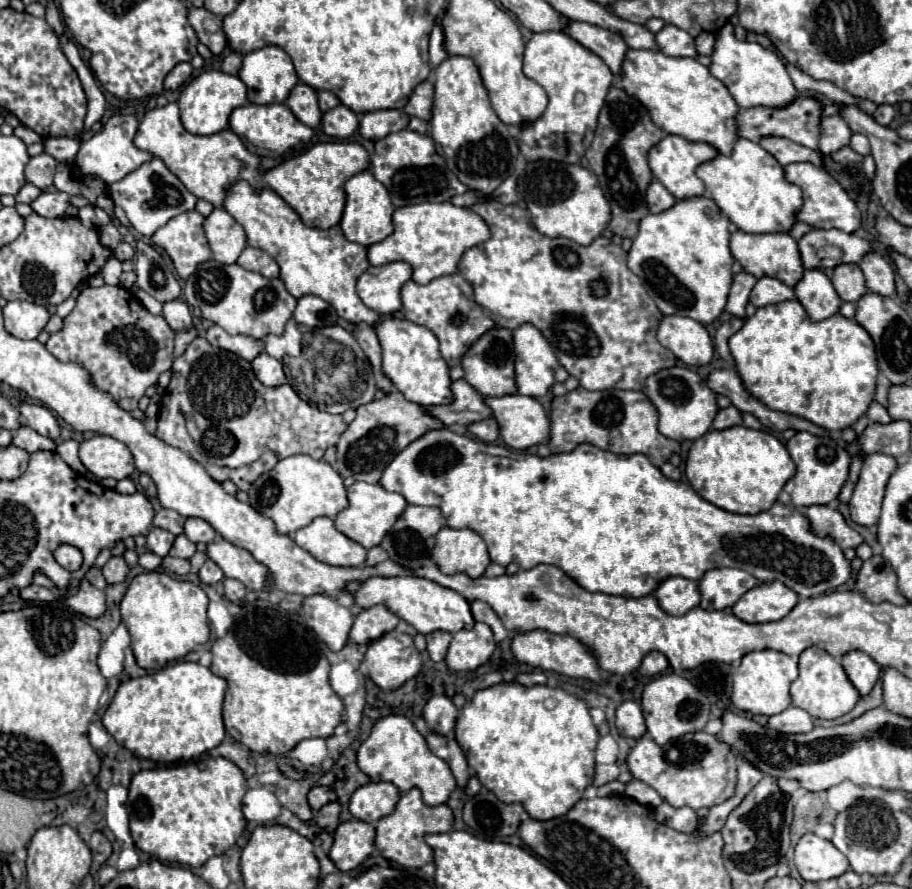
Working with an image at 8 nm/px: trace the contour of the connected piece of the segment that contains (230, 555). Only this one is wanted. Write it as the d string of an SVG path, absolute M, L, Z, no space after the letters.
M217 538L207 544L207 556L223 570L225 578L235 578L247 586L247 590L271 588L267 580L267 568L245 550L231 544L225 538Z

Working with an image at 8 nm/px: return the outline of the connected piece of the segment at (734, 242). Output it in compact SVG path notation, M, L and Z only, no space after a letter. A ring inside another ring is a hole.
M735 230L731 234L731 254L743 266L743 270L755 278L771 276L785 282L787 286L795 286L803 276L799 248L789 234L749 234L743 230Z

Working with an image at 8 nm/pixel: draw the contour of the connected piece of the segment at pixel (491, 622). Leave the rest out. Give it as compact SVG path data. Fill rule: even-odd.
M475 600L475 602L471 602L471 612L473 612L473 618L477 622L485 622L493 630L495 642L503 642L509 636L509 632L503 628L499 616L495 616L495 612L493 612L493 608L489 604L483 604L483 602Z

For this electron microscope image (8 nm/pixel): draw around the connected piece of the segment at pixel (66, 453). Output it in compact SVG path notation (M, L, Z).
M65 440L65 442L57 444L57 448L55 448L55 452L59 452L59 454L63 456L63 460L65 460L75 472L79 472L79 474L87 474L85 466L83 466L81 460L79 460L77 450L79 450L79 442L75 442L75 440Z

